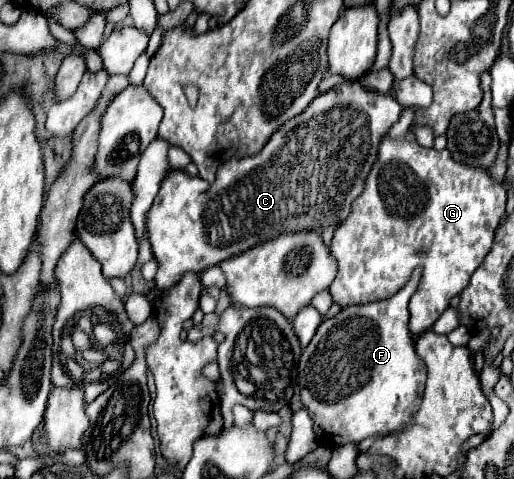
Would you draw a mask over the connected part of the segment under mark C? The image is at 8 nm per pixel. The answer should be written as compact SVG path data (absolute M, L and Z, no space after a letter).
M344 82L318 94L302 114L272 134L258 154L230 158L230 168L220 168L214 184L170 170L146 214L148 240L158 262L158 290L176 286L186 272L200 274L284 232L340 226L350 214L350 204L364 190L380 140L400 112L402 106L392 94L366 90L360 82Z

